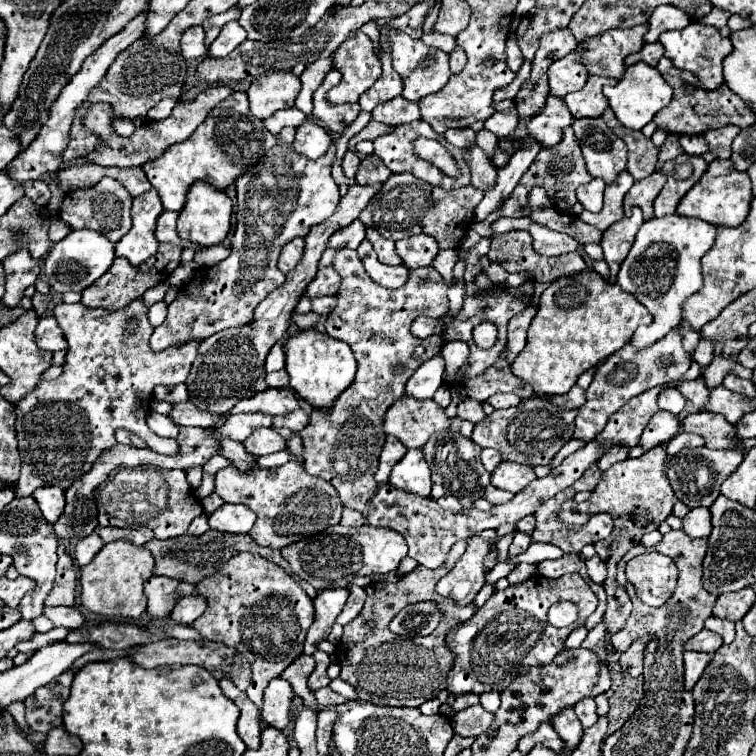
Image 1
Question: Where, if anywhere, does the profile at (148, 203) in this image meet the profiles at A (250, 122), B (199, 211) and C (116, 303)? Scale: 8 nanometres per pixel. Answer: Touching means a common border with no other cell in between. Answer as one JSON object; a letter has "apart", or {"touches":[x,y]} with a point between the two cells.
{"A":{"touches":[159,197]},"B":"apart","C":{"touches":[140,263]}}

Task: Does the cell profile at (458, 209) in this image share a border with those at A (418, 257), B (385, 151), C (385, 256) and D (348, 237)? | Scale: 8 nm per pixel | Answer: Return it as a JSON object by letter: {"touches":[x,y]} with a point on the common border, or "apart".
{"A":{"touches":[422,233]},"B":{"touches":[430,183]},"C":{"touches":[381,234]},"D":{"touches":[362,222]}}

